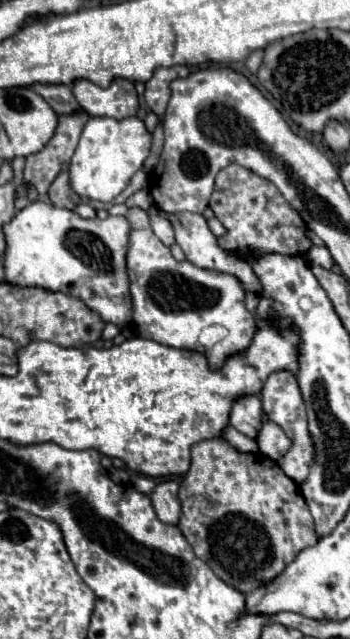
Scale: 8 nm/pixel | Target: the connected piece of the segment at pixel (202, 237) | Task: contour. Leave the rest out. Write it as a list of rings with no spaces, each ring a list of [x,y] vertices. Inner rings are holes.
[[[159,211],[171,225],[173,225],[173,231],[175,231],[175,243],[183,249],[183,253],[187,255],[187,259],[197,265],[197,267],[203,267],[203,269],[215,269],[215,271],[225,271],[225,273],[233,273],[235,277],[239,277],[239,281],[243,283],[243,287],[247,291],[253,291],[253,293],[259,293],[261,291],[261,285],[253,273],[253,269],[249,267],[249,263],[241,257],[235,257],[235,255],[229,255],[217,241],[217,237],[209,231],[207,227],[207,221],[203,219],[203,215],[197,215],[197,213],[165,213],[165,211]]]

